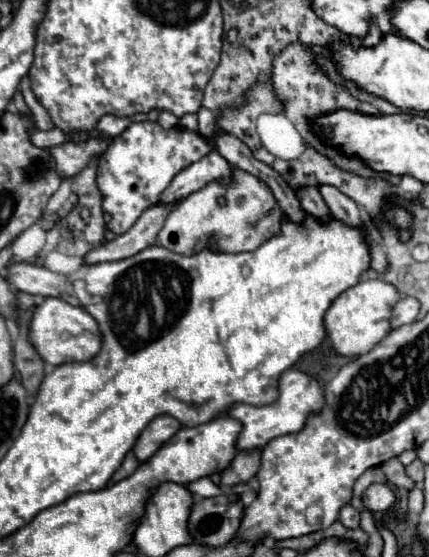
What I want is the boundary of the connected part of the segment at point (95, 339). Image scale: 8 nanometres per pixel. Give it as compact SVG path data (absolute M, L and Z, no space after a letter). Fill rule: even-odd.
M47 297L45 303L35 309L29 329L31 329L29 339L33 347L43 357L43 361L51 365L91 361L99 353L103 343L103 335L99 333L97 321L85 309L69 305L67 301L57 297Z

